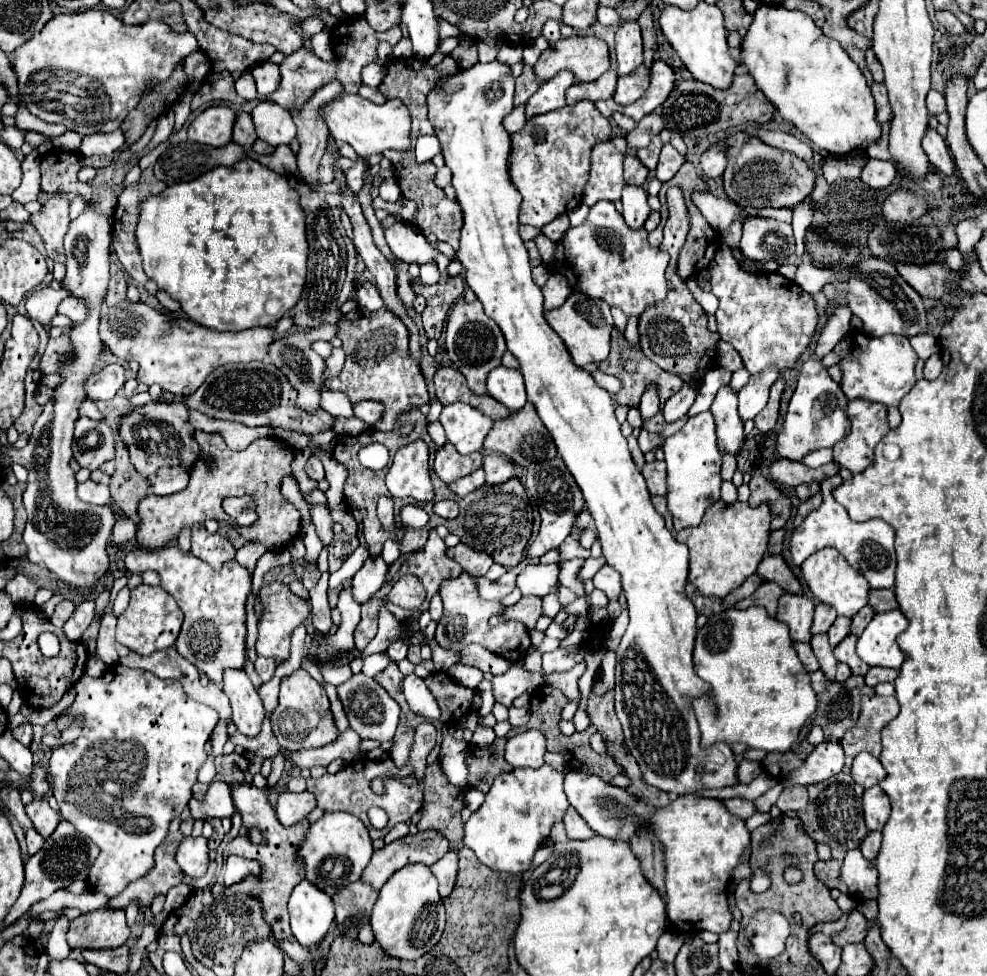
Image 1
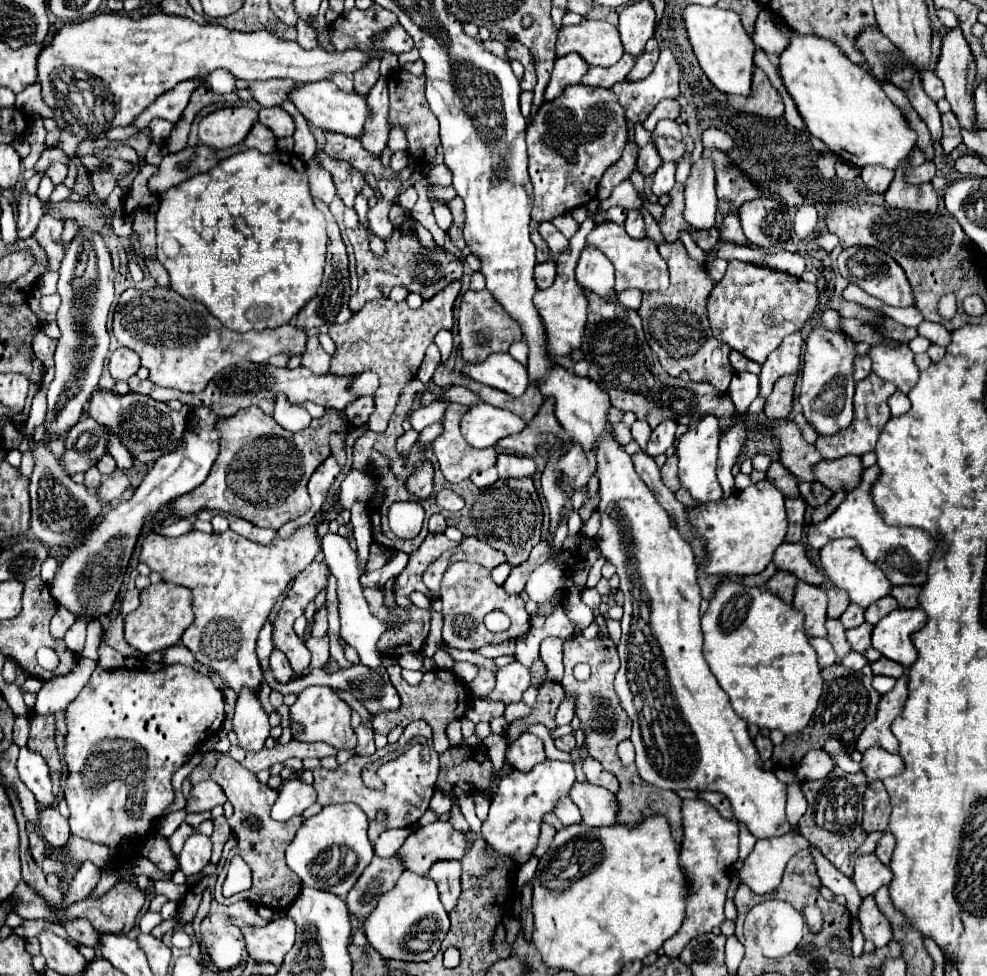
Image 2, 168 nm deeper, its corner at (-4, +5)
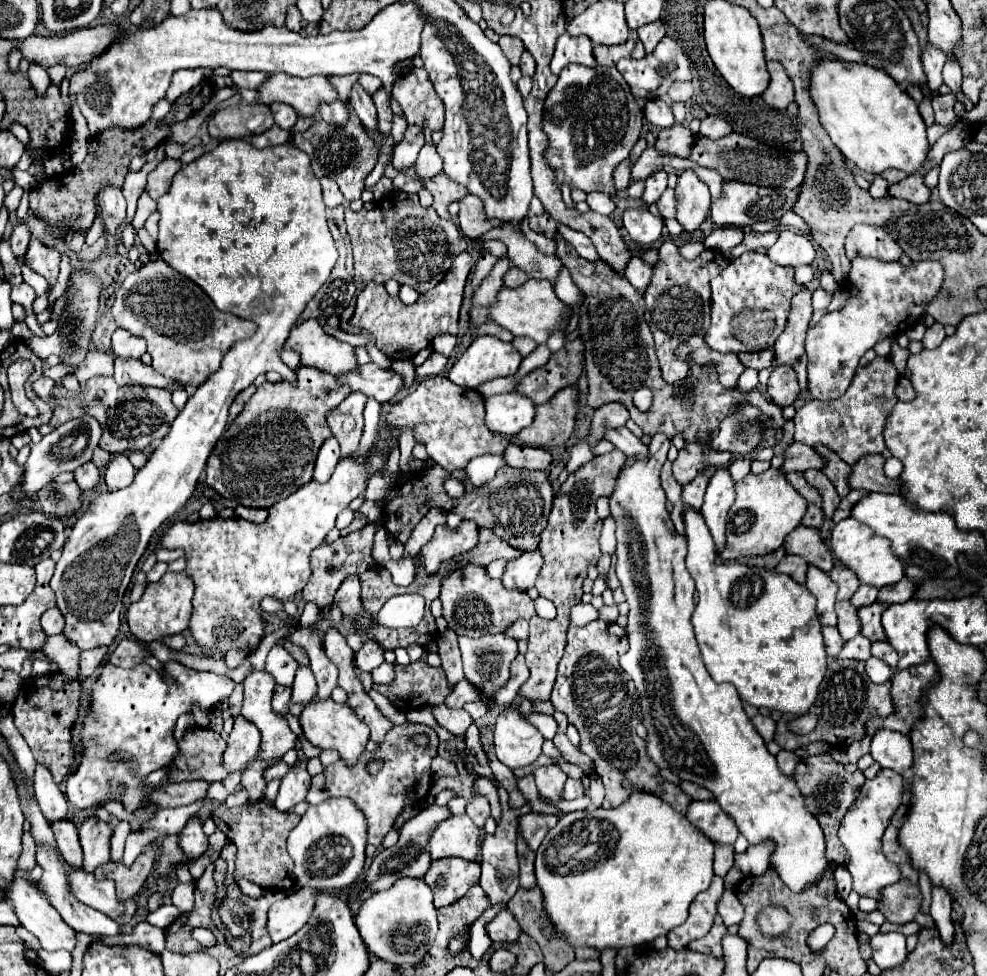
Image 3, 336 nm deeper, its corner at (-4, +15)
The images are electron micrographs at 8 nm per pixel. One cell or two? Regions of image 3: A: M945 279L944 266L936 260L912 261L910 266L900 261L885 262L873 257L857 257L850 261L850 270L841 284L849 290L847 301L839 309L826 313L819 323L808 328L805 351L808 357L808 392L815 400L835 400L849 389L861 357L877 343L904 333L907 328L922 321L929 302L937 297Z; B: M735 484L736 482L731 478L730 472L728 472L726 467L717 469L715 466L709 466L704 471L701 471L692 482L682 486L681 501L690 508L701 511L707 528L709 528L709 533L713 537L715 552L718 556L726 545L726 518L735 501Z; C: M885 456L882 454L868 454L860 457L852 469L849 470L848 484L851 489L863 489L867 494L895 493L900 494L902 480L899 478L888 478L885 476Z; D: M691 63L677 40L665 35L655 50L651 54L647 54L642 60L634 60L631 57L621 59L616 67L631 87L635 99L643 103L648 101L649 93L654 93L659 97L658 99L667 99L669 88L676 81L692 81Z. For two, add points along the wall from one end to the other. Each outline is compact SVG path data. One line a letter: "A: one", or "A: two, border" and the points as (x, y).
A: one
B: two, border (717, 469), (706, 485), (699, 509)
C: one
D: one

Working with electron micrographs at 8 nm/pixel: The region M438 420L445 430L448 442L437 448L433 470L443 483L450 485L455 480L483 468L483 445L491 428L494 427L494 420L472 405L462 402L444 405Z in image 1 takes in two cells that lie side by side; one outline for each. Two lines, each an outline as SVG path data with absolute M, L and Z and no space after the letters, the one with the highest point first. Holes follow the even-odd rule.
M462 402L444 405L438 420L445 430L448 442L462 455L483 452L484 441L494 427L493 419Z
M449 442L438 447L436 452L433 470L446 485L483 468L483 452L462 455Z

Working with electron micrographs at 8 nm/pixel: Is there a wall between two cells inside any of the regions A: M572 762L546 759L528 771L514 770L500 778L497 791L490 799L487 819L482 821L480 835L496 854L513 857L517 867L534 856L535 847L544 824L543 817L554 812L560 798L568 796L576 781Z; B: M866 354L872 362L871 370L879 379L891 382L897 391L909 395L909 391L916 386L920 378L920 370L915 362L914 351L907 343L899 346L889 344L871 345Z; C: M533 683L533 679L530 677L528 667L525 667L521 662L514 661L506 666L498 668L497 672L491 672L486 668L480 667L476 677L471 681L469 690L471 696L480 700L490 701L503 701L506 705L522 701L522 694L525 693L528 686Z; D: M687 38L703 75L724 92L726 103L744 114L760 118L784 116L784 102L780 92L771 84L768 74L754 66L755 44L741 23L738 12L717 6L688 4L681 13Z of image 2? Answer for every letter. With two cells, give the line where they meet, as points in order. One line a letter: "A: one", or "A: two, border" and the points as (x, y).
A: one
B: one
C: two, border (496, 673), (495, 684), (487, 696), (488, 698)
D: two, border (754, 66), (751, 74), (750, 90), (746, 95), (725, 94)

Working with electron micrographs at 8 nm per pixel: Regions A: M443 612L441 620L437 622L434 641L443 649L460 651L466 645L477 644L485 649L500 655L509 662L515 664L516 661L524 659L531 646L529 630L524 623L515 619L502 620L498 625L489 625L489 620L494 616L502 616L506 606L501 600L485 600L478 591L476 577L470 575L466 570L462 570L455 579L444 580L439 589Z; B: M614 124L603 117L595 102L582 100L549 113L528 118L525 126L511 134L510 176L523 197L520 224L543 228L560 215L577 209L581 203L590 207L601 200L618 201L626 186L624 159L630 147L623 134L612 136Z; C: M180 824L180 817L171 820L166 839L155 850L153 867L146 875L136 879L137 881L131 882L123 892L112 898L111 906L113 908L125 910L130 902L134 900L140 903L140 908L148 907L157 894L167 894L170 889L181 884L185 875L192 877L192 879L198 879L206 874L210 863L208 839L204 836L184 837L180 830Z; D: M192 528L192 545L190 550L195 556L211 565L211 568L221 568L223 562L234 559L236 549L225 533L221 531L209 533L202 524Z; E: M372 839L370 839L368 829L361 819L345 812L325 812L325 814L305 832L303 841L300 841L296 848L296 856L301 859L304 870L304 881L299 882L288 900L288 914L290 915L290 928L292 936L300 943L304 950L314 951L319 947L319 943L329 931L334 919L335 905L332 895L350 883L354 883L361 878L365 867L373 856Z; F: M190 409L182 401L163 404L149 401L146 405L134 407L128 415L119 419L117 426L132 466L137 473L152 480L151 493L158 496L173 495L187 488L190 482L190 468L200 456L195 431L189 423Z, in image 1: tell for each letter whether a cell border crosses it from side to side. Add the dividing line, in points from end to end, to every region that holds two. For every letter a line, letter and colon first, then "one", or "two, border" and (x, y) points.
A: one
B: two, border (612, 138), (598, 142), (590, 151), (589, 174), (582, 190), (582, 202)
C: two, border (184, 837), (176, 847), (174, 854), (174, 861), (184, 875)
D: one
E: two, border (304, 880), (318, 888), (331, 896)
F: two, border (189, 468), (181, 465), (162, 466), (154, 473), (152, 479)

